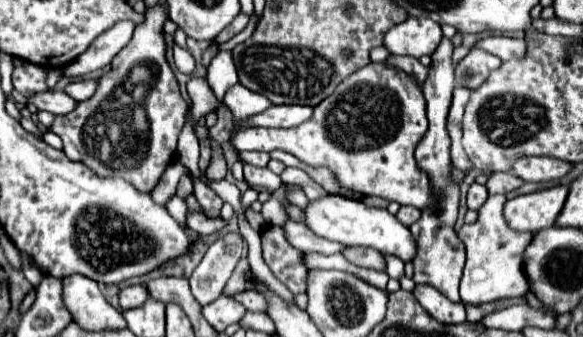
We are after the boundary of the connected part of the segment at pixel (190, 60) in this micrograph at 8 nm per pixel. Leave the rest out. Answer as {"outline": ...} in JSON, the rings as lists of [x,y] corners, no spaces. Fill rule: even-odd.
{"outline":[[[176,43],[173,47],[173,57],[176,67],[179,71],[185,74],[193,73],[196,67],[195,59],[184,49],[179,47]]]}

